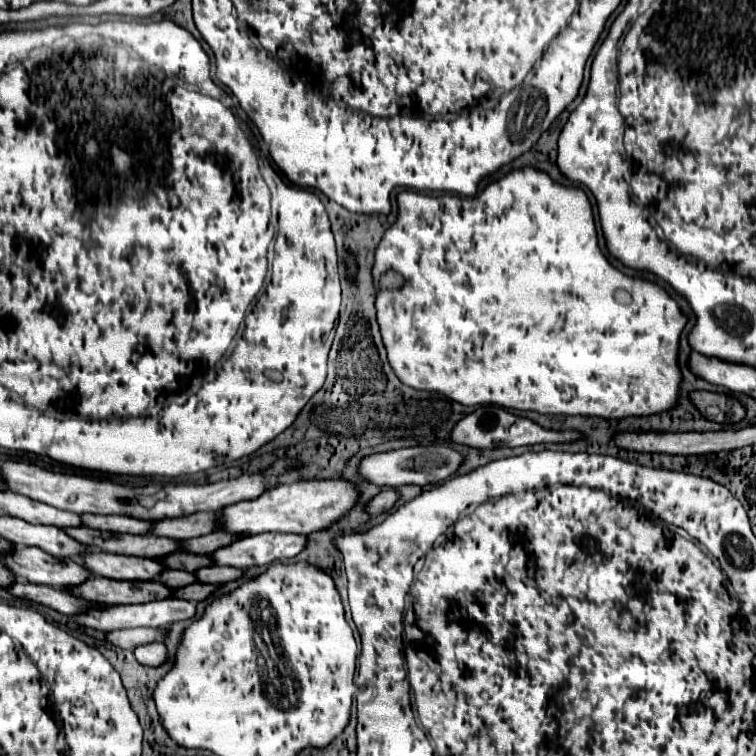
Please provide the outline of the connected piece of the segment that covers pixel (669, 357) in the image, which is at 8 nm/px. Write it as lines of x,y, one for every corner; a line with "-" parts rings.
534,168
512,170
508,176
496,180
474,198
442,194
438,198
400,192
398,194
400,214
396,224
386,230
376,250
374,282
376,282
376,318
380,334
388,352
390,366
398,378
418,390
440,392
464,406
474,404
498,404
516,410
534,410
540,414
582,414
582,416
604,416
604,418
626,418
626,416
648,416
668,410
676,404
678,384
682,374
676,366
678,338
686,324
686,316
680,312
676,300
672,300
658,284
632,278
614,268
598,248
596,226
592,206
586,194
574,186
560,186
552,178

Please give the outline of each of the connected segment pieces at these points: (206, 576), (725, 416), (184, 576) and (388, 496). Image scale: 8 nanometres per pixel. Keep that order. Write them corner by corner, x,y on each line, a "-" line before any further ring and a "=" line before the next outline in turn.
206,566
206,568
198,568
194,572
198,582
206,582
206,584
222,584
222,582
230,582
236,580
240,576
238,568
226,568
226,566
=
690,392
690,402
698,408
698,412
714,422
738,422
744,418
744,408
738,400
728,398
716,392
=
164,570
162,574
158,574
158,580
168,588
194,584
194,576
190,572
182,572
182,570
=
386,488
386,490
382,490
380,494
376,494
376,496
364,506
364,512
370,514
370,516
378,516
378,514
386,512
388,508
392,508
396,500
398,500
398,492
392,490
392,488

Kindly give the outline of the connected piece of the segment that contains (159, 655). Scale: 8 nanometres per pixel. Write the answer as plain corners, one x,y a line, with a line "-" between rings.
160,642
140,644
134,648
134,656
138,662
142,662
146,666
158,666
166,658
166,648

